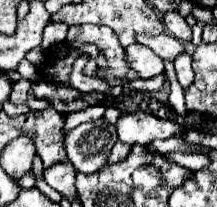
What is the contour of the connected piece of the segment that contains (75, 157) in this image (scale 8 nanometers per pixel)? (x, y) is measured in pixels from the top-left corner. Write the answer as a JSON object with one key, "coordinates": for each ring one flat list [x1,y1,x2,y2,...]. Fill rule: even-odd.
{"coordinates":[[104,117,82,123,72,129,66,139,66,153,70,163,80,173,96,173,108,163,112,145,118,141,116,125,104,121]]}

